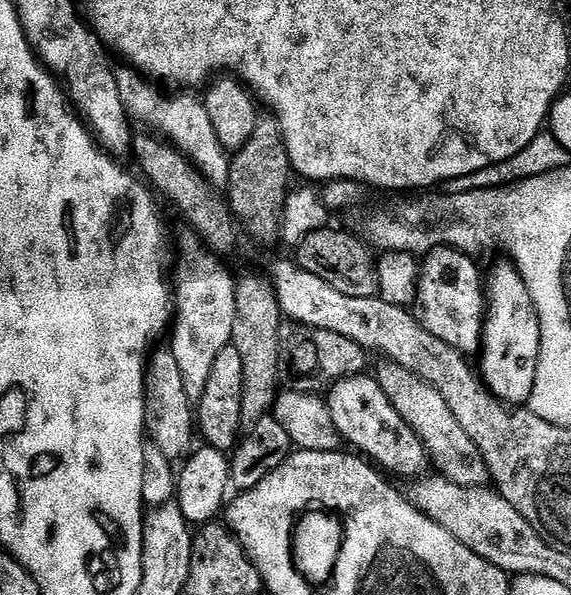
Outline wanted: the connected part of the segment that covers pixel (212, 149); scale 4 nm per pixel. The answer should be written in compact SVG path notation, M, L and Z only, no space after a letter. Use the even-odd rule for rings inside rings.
M130 65L115 67L117 89L120 90L119 102L126 109L130 122L145 123L163 131L166 138L178 151L186 155L189 160L208 179L218 191L226 190L231 172L231 162L228 152L217 140L216 130L209 118L206 104L191 95L177 95L169 97L151 87L153 86L140 72ZM151 85L151 86L150 86Z

